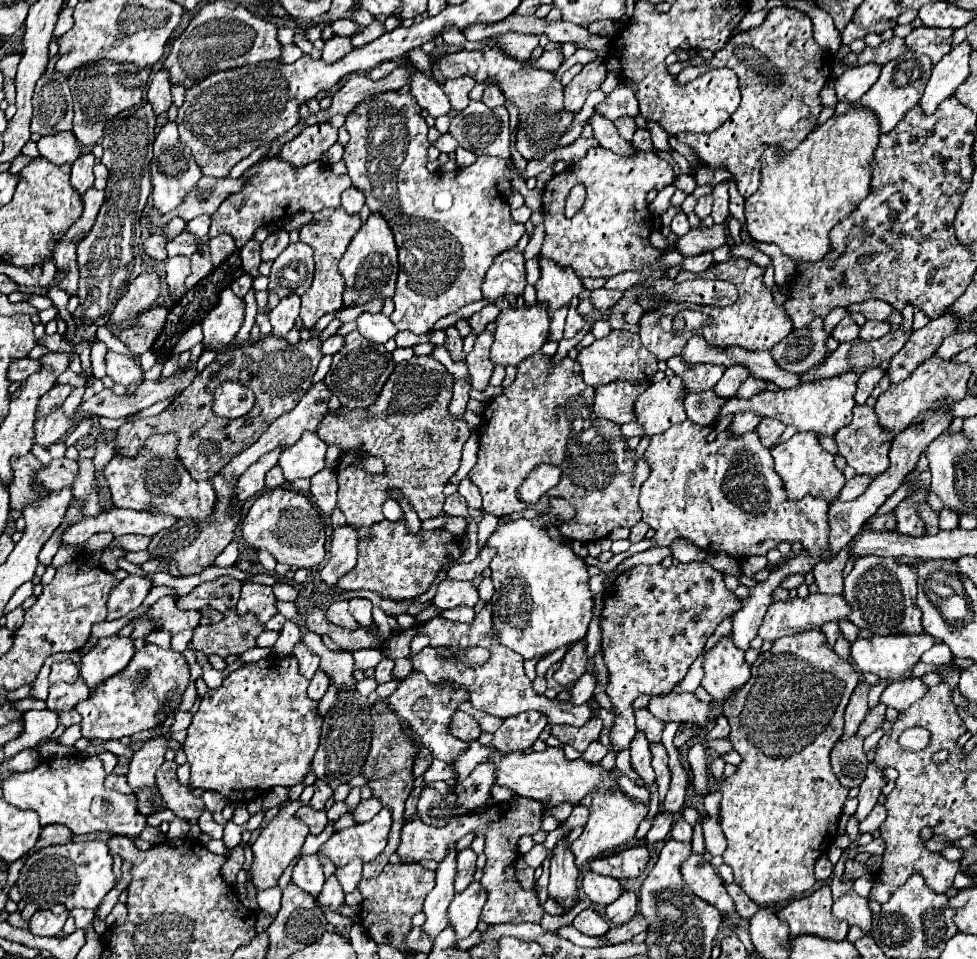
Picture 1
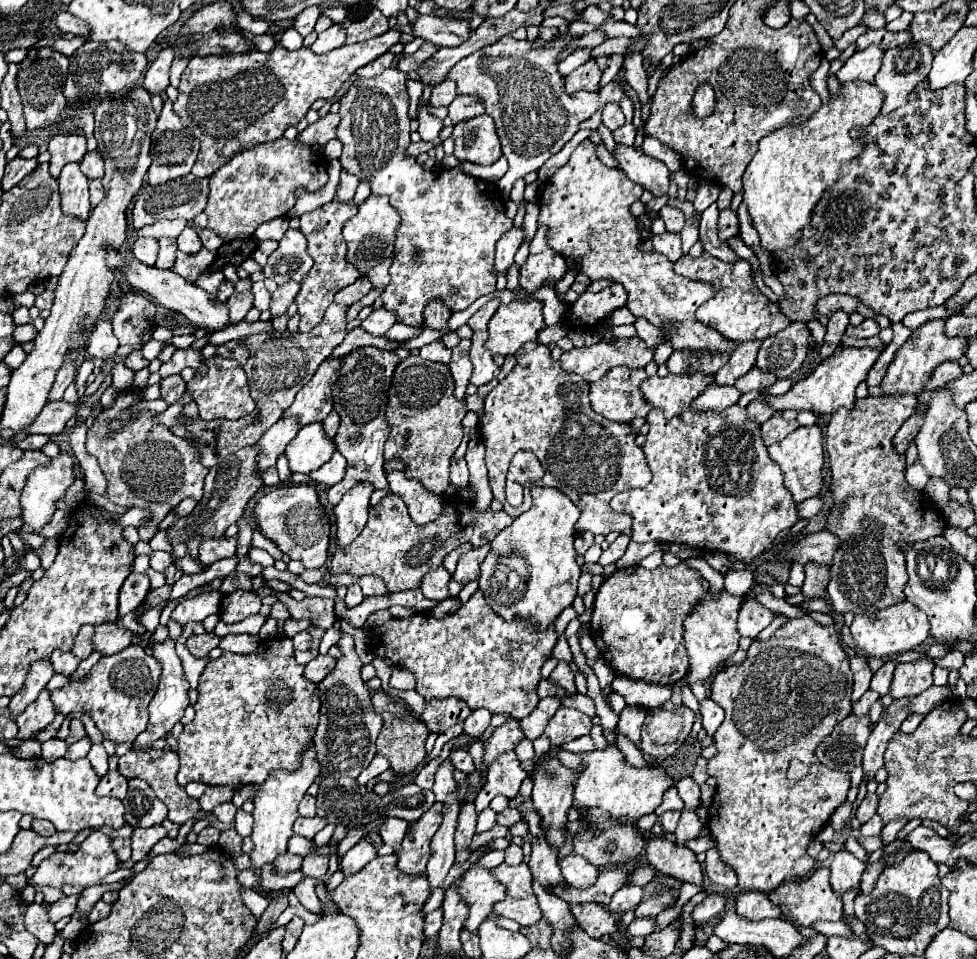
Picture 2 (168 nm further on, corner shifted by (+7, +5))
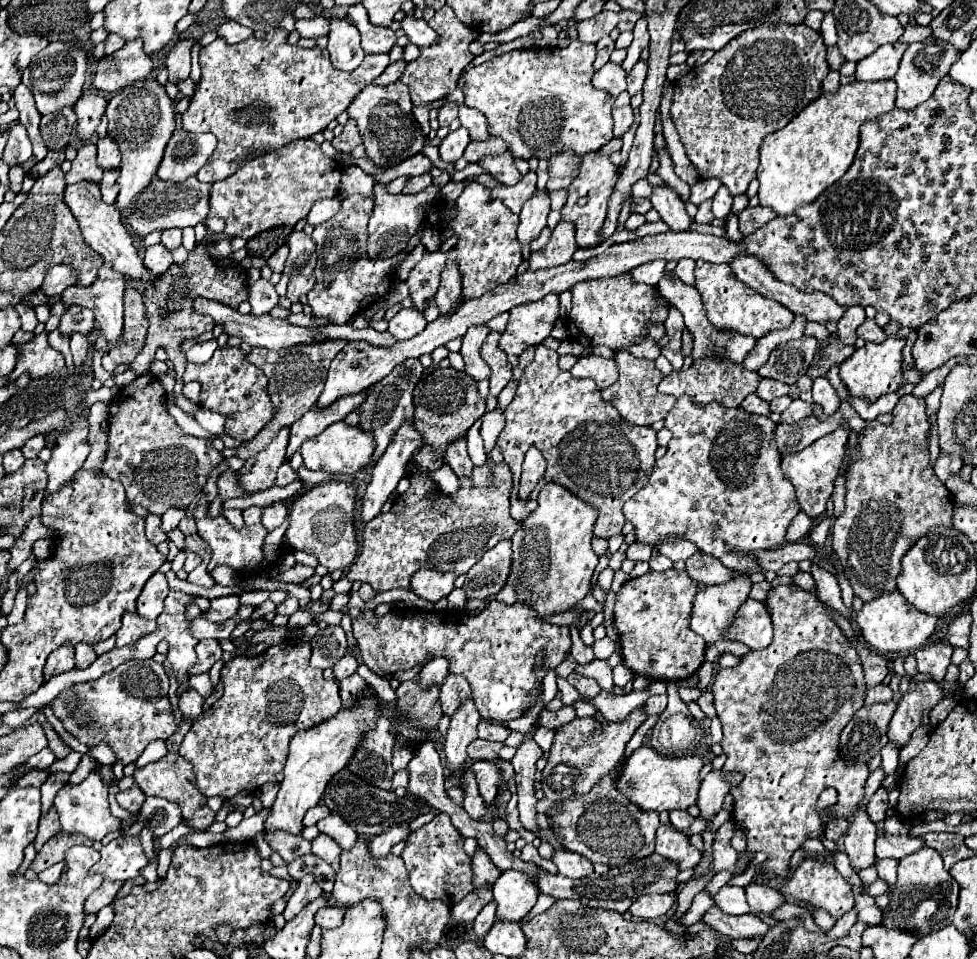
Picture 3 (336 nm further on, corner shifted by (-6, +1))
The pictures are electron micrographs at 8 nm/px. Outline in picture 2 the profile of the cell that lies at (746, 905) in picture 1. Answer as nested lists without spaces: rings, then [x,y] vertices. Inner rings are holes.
[[[716,847],[706,851],[706,861],[704,861],[704,871],[708,875],[710,881],[726,887],[726,889],[734,889],[736,887],[736,873],[724,865],[724,861],[720,859]]]

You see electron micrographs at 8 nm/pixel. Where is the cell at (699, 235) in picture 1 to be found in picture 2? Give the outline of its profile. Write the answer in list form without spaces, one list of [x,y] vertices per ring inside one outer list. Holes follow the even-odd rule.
[[[724,209],[720,211],[720,221],[718,221],[718,235],[722,241],[728,241],[730,237],[736,237],[740,229],[740,221],[738,221],[738,213],[732,209]]]

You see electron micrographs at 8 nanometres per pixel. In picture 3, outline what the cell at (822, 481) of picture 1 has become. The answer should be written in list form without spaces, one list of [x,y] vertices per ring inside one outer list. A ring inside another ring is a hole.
[[[835,429],[833,433],[817,439],[815,443],[805,447],[803,451],[785,455],[781,461],[783,473],[795,485],[795,493],[797,493],[797,501],[801,505],[801,511],[805,511],[813,519],[817,519],[825,511],[825,503],[833,493],[835,477],[839,475],[839,469],[843,467],[843,461],[845,461],[847,437],[849,437],[847,429]]]

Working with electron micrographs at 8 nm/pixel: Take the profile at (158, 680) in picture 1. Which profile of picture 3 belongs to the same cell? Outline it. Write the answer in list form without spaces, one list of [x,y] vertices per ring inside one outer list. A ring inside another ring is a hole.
[[[155,659],[127,661],[113,671],[101,675],[97,681],[79,683],[65,689],[51,707],[65,729],[87,747],[97,745],[101,739],[117,753],[117,761],[133,763],[153,739],[169,739],[177,727],[169,703],[169,677],[161,663]]]

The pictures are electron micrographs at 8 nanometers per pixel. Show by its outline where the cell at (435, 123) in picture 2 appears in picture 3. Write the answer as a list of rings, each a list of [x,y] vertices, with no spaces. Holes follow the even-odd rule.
[[[457,129],[457,131],[449,131],[447,137],[443,137],[441,145],[439,145],[439,155],[443,161],[457,161],[465,147],[469,143],[469,135],[467,135],[467,129]]]

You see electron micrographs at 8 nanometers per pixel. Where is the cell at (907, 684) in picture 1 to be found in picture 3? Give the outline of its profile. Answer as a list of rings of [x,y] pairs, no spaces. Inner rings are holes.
[[[941,641],[941,643],[927,645],[925,649],[915,653],[917,671],[929,675],[935,683],[941,683],[945,679],[947,667],[951,663],[951,653],[953,653],[953,647],[949,643]]]

